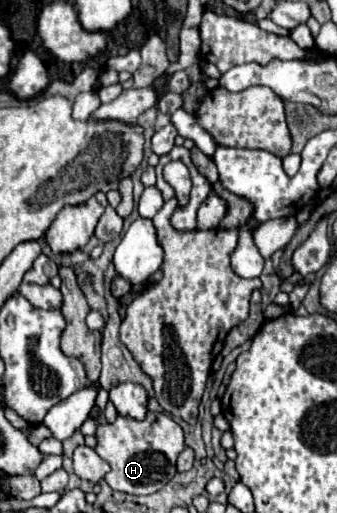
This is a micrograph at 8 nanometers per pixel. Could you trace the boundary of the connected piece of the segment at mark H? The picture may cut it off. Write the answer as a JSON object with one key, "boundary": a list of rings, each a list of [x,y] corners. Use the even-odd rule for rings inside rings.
{"boundary":[[[149,412],[145,420],[117,416],[113,424],[97,426],[97,454],[111,466],[105,482],[127,494],[153,494],[161,490],[175,476],[175,460],[185,448],[181,426],[167,414]]]}

